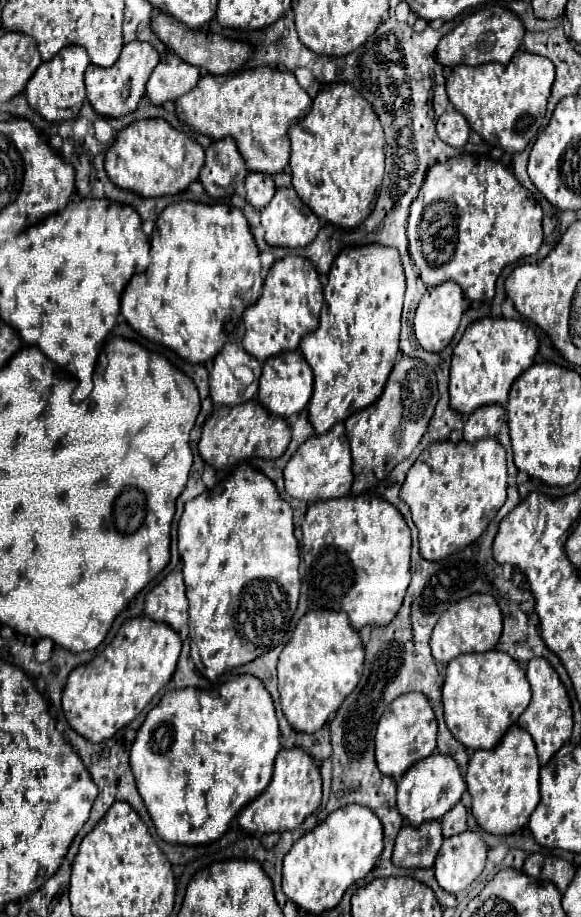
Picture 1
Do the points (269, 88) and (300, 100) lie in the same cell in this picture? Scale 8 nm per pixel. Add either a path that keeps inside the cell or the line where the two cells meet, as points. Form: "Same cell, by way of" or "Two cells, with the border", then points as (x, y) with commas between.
Same cell, by way of (285, 95)

